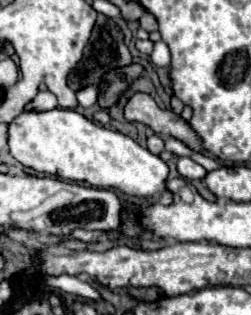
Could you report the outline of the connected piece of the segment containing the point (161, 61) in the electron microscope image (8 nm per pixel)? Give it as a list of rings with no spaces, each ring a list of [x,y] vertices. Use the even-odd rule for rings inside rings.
[[[158,41],[158,43],[154,45],[154,51],[152,51],[150,59],[152,59],[152,63],[158,65],[158,67],[168,67],[168,65],[170,65],[170,49],[168,49],[168,45],[166,45],[164,41]]]

